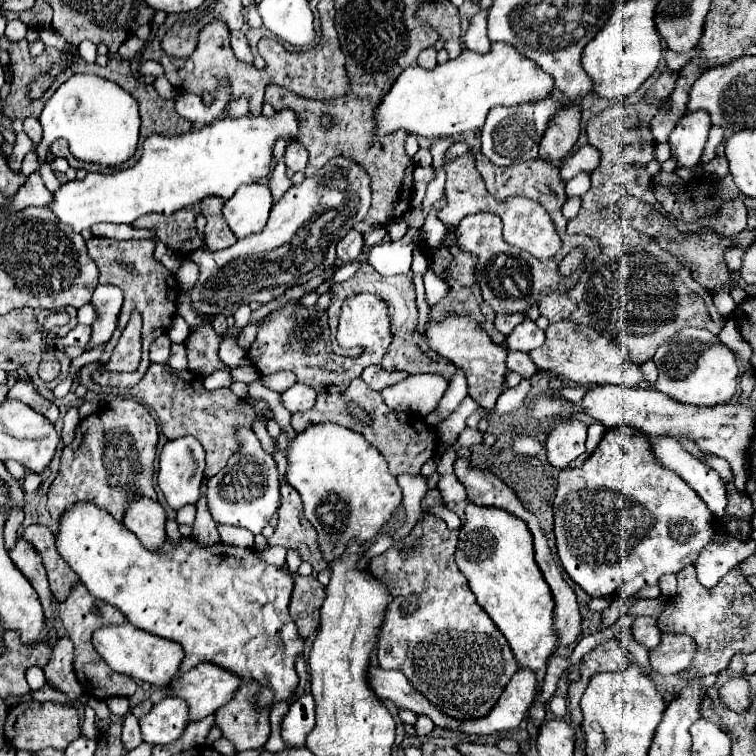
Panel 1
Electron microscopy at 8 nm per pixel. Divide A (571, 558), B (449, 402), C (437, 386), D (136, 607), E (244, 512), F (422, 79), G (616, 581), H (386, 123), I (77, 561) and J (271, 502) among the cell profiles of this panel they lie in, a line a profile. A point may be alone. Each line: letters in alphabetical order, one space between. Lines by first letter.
A G
B
C
D I
E J
F H

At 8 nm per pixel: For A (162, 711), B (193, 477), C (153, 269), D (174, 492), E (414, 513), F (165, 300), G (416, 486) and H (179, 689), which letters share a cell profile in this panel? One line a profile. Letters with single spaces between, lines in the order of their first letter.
A
B D
C F
E G
H

